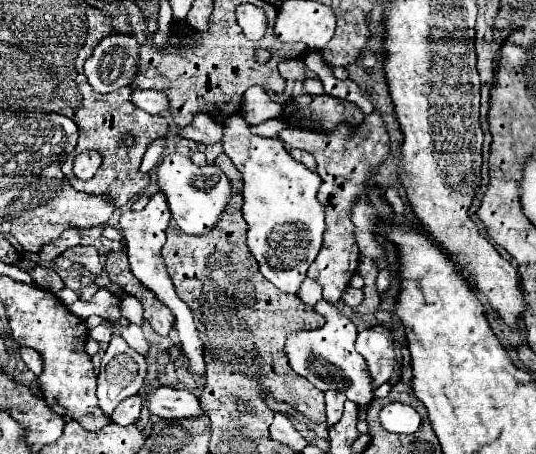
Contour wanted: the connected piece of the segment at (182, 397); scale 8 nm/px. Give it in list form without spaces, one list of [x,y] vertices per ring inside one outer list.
[[[158,387],[148,393],[148,409],[160,419],[194,419],[204,417],[200,397],[184,389]]]

